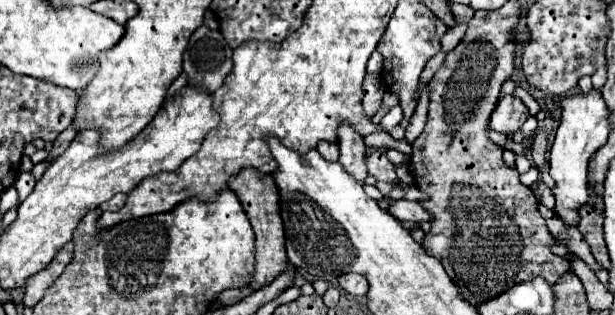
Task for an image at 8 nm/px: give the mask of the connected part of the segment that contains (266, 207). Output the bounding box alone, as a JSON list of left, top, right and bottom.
[228,169,288,289]

